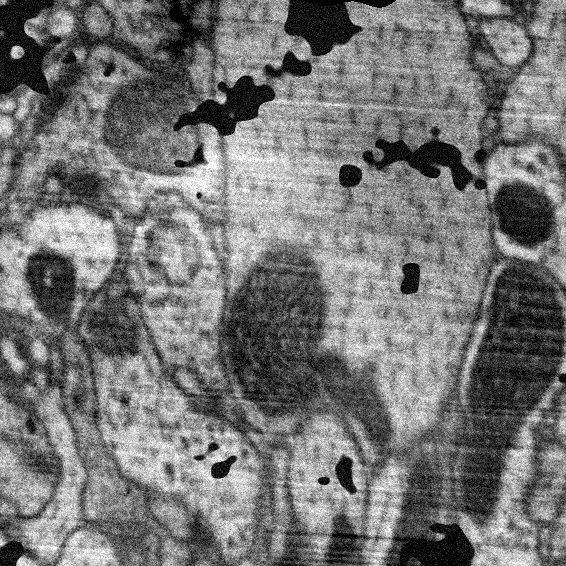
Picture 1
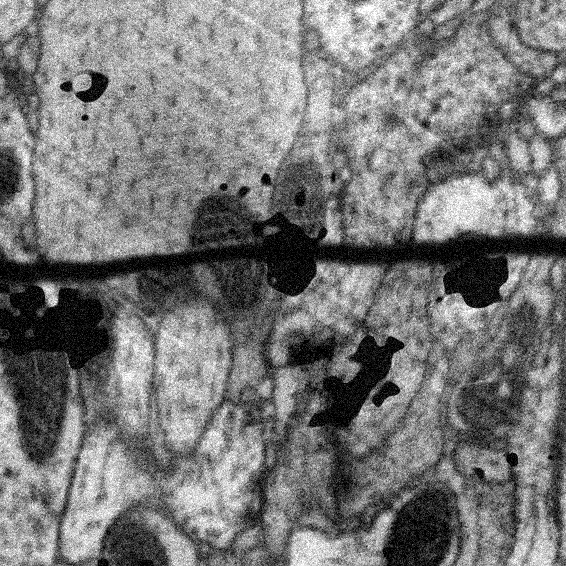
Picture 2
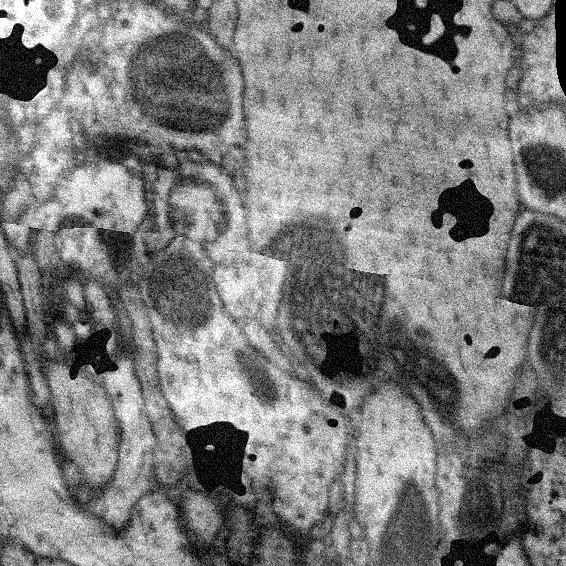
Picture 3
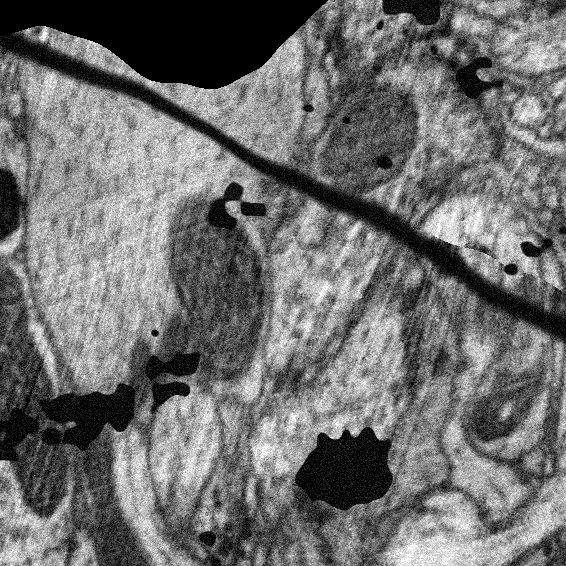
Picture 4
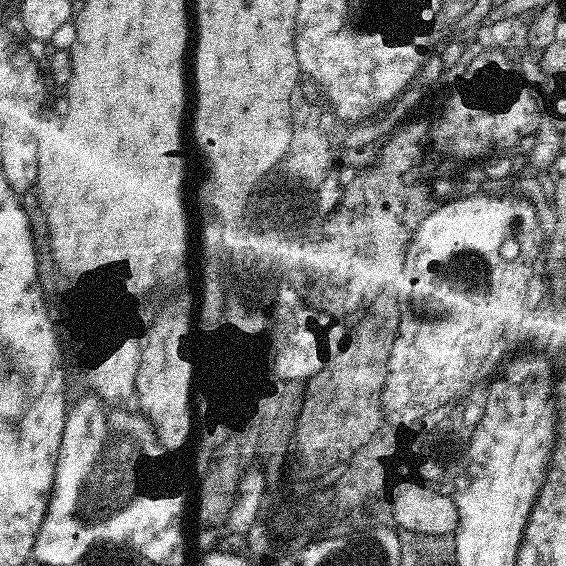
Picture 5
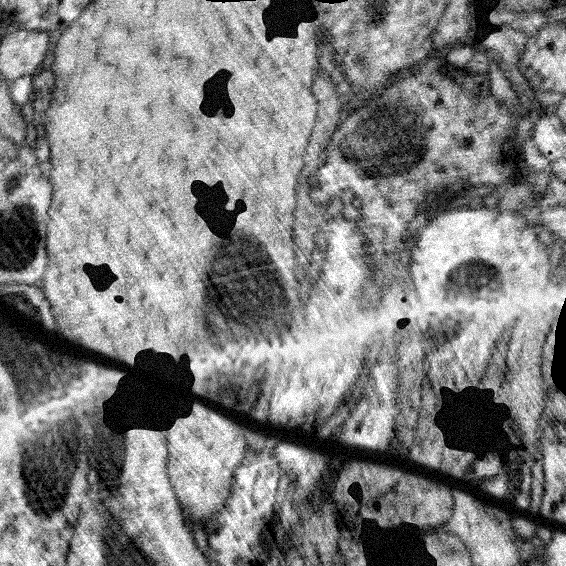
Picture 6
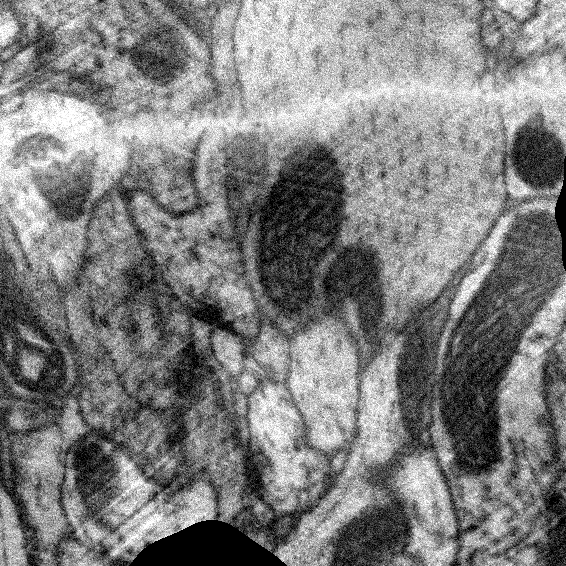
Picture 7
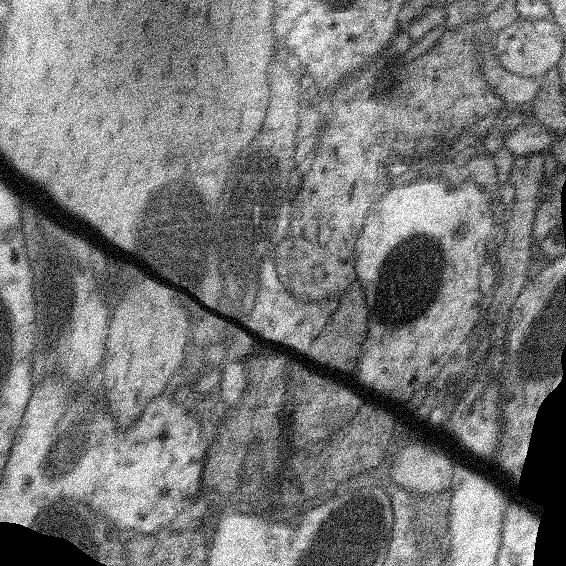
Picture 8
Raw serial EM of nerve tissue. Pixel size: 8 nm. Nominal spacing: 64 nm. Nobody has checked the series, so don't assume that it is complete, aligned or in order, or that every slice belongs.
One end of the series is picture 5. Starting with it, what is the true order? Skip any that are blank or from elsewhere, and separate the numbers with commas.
5, 8, 2, 7, 6, 4, 1, 3

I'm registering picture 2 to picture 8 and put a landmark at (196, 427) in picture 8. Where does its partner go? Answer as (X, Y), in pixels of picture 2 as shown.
(252, 439)

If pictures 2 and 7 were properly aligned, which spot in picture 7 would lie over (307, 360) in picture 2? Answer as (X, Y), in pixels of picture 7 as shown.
(215, 323)

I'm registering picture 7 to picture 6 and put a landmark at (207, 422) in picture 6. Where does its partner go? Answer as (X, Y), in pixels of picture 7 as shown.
(319, 369)

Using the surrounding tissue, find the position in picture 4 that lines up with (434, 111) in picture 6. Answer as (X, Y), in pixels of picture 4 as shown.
(420, 102)

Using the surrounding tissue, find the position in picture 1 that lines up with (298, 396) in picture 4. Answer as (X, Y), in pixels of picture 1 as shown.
(201, 421)

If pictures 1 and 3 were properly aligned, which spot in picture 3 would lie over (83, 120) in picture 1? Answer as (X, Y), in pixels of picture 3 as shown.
(106, 79)

